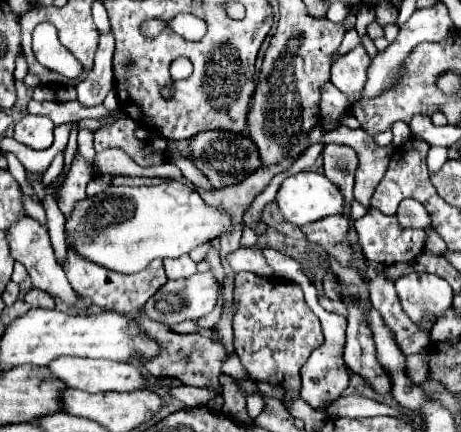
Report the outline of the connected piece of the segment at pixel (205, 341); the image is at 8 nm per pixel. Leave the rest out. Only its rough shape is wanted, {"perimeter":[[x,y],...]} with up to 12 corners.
{"perimeter":[[145,316],[161,356],[143,368],[185,386],[219,388],[225,348]]}

